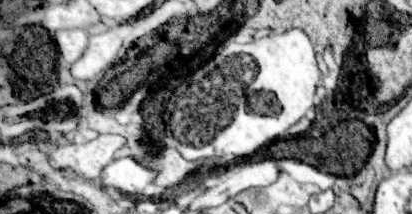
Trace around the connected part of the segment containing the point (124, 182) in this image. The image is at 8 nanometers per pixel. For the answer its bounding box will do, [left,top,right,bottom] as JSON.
[101,159,159,197]

